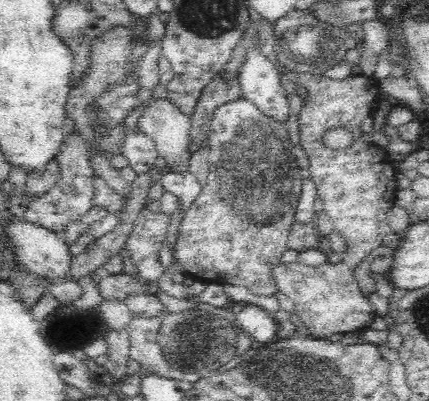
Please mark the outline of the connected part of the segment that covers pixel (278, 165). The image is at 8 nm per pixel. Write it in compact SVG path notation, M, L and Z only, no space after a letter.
M239 96L215 109L207 144L211 163L207 184L180 223L176 244L178 262L173 262L171 272L185 271L195 281L230 283L246 287L257 297L273 297L279 291L274 270L288 249L289 231L296 222L294 215L304 180L286 123L268 117L249 98Z

